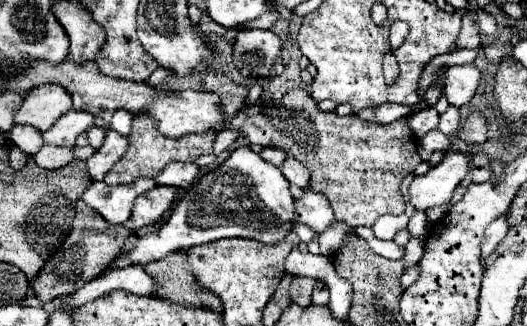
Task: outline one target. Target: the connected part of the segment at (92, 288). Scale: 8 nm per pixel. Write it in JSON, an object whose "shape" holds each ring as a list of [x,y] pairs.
{"shape":[[[134,264],[134,266],[126,266],[126,268],[114,268],[98,278],[94,278],[92,282],[84,284],[78,292],[74,294],[68,294],[64,300],[62,300],[62,308],[80,308],[82,304],[86,302],[92,302],[96,298],[102,298],[106,296],[108,292],[112,290],[128,290],[132,294],[138,294],[138,296],[152,296],[156,284],[154,280],[144,272],[142,266]]]}

